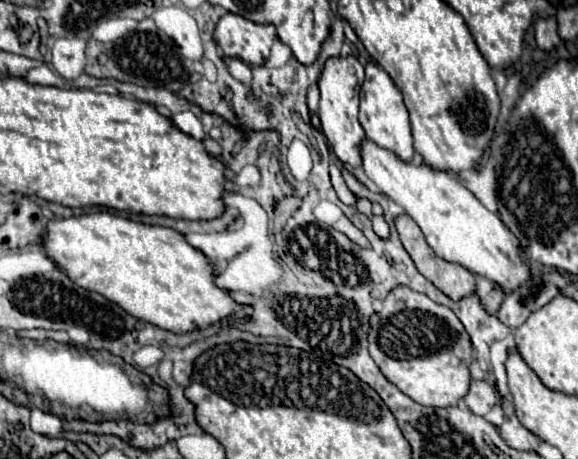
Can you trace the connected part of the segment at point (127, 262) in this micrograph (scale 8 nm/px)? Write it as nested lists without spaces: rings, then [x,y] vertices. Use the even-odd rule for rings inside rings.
[[[101,211],[69,219],[55,217],[47,225],[47,241],[43,241],[43,249],[57,263],[57,267],[65,271],[69,279],[73,279],[77,285],[117,303],[125,313],[141,321],[149,321],[171,333],[183,335],[195,329],[207,329],[215,323],[227,323],[231,317],[241,321],[249,319],[247,309],[239,305],[229,295],[229,291],[217,287],[211,261],[193,245],[189,245],[187,239],[175,229],[145,225]]]

